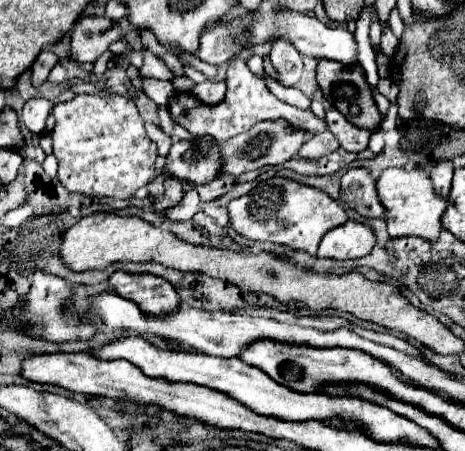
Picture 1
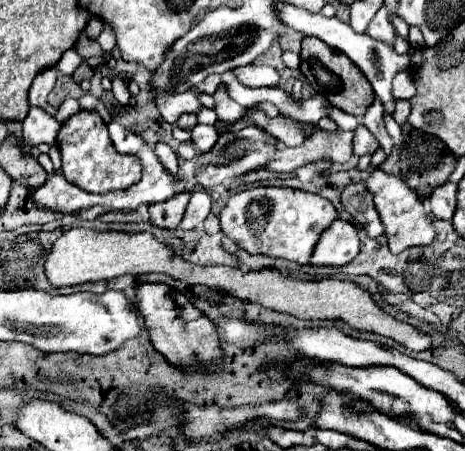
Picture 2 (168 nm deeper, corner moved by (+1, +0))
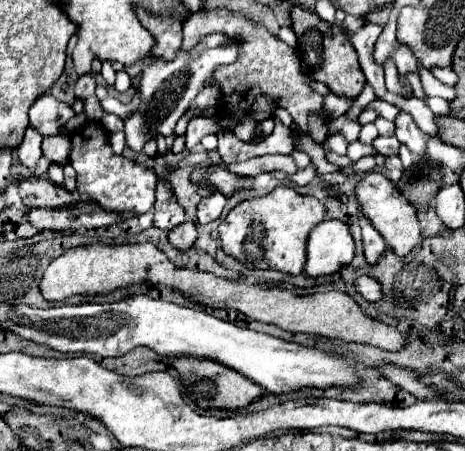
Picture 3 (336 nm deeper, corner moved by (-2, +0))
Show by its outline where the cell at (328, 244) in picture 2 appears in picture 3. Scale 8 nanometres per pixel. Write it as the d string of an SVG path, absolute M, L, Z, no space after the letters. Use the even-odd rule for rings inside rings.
M322 221L308 235L306 265L308 277L332 275L346 267L354 257L354 241L348 227L340 221Z

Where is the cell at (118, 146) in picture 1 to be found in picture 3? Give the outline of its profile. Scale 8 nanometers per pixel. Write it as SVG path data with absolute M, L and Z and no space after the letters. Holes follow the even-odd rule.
M98 127L94 135L82 143L82 151L72 153L70 165L78 173L78 193L82 203L96 203L108 213L118 215L144 215L154 205L154 191L158 177L154 171L146 171L138 163L114 155L112 147L108 145L108 135Z

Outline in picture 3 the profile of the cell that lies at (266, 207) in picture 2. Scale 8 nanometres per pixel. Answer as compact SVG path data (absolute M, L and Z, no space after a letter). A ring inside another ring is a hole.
M276 187L270 195L236 205L218 225L220 247L248 269L274 269L300 275L306 263L308 233L324 221L326 209L312 197L298 195L290 187Z

